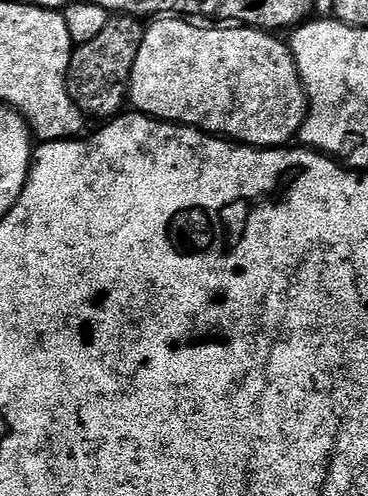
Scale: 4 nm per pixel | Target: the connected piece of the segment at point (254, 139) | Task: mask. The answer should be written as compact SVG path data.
M179 17L154 20L145 30L139 55L135 55L128 100L136 112L147 117L171 121L174 125L189 125L234 143L259 149L288 146L292 142L289 140L300 134L305 122L307 98L293 52L279 38L259 29L206 27Z

